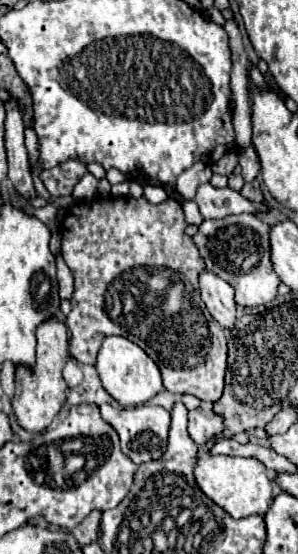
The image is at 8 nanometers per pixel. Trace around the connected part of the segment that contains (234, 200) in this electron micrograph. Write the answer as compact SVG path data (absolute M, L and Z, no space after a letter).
M210 182L202 184L194 196L194 202L200 208L204 218L226 218L230 214L258 214L268 212L270 206L266 202L252 202L244 198L240 192L232 188L214 188Z

